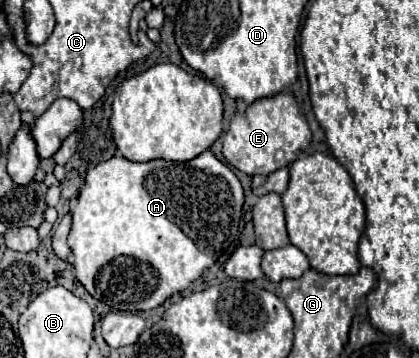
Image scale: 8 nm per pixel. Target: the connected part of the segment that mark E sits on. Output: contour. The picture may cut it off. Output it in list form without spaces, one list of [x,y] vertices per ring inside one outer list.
[[[280,92],[270,98],[260,98],[244,112],[244,120],[234,118],[222,136],[224,158],[244,174],[270,174],[304,154],[312,142],[312,132],[306,118],[300,114],[296,98],[290,92]]]

